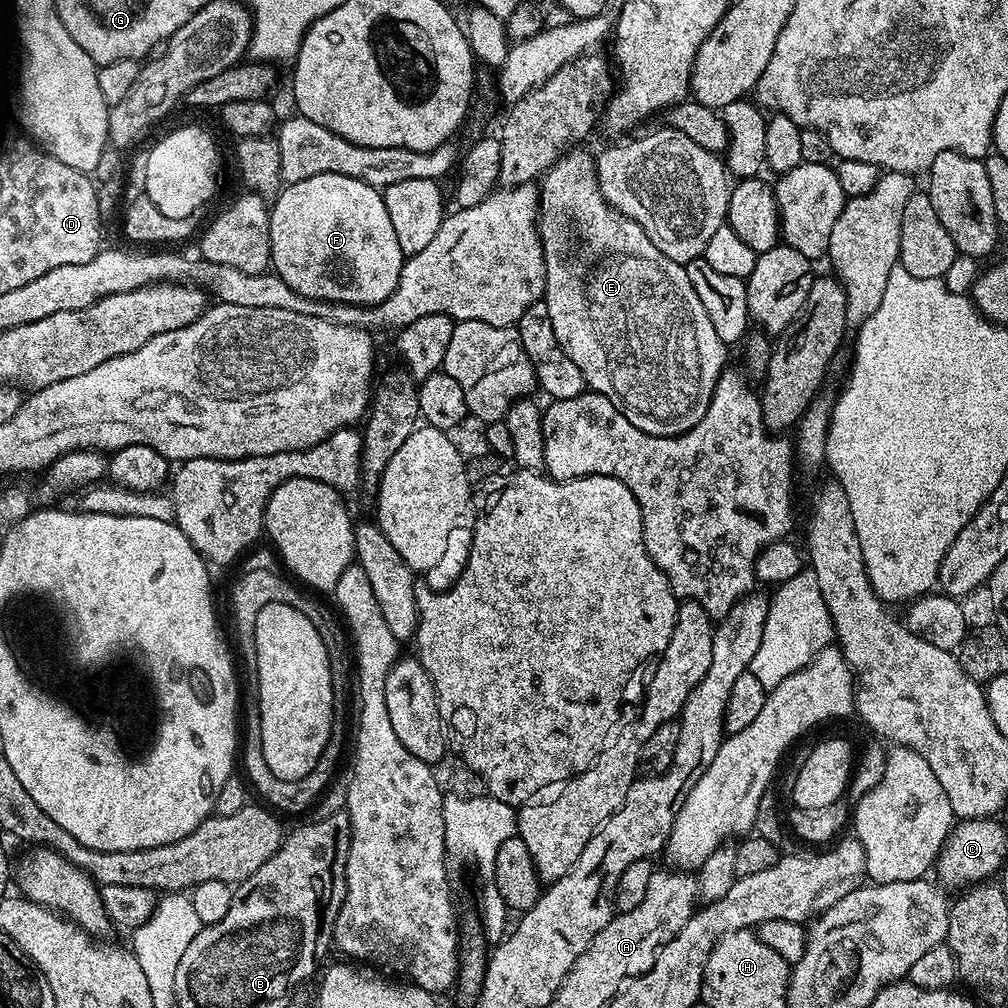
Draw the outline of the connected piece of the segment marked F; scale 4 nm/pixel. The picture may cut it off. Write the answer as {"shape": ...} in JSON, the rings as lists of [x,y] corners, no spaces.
{"shape":[[[314,174],[314,178],[306,178],[302,182],[284,184],[280,195],[270,204],[270,246],[272,247],[272,268],[277,276],[282,277],[286,286],[290,286],[298,294],[309,296],[315,300],[326,300],[333,304],[380,304],[398,286],[398,278],[402,274],[405,254],[402,246],[398,246],[398,238],[394,235],[394,225],[390,223],[390,214],[386,214],[386,202],[381,189],[370,186],[358,178],[346,178],[346,174]]]}

